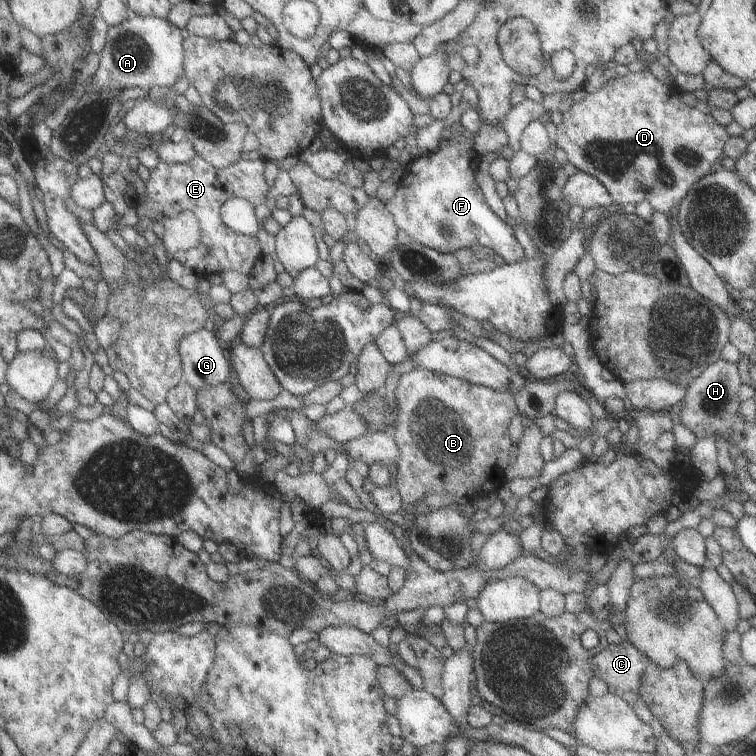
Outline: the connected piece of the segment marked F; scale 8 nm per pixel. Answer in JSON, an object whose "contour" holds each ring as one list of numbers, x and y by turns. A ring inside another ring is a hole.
{"contour":[[455,130,453,137,450,140,440,141,440,146,434,152,428,152,416,157,406,166,405,176,399,183,394,198,390,198,385,203,386,209,392,214,397,230,403,230,412,242,418,242,424,247,438,250,440,253,454,253,462,248,480,245,492,248,498,256,502,256,502,259,507,264,518,262,518,260,525,258,524,248,520,246,518,240,514,237,512,227,489,208,482,190,475,180,479,166,478,154,476,154,473,145,474,141,467,140,460,133,460,130],[442,224,448,226,448,230,450,230,448,236,444,236,440,232]]}

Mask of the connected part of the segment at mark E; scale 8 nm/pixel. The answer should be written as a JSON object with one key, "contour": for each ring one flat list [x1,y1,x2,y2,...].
{"contour":[[200,157,186,163,160,162,151,171,147,182,147,192,141,196,141,203,136,207,140,218,160,220,162,216,178,217,184,212,194,212,202,226,200,246,188,251,179,251,173,258,186,267,191,267,196,274,219,274,224,270,253,274,256,264,263,258,264,250,258,236,244,235,225,224,222,208,234,198,250,200,254,205,268,202,270,184,266,180,266,164,259,160,238,160,226,168,216,168]]}

